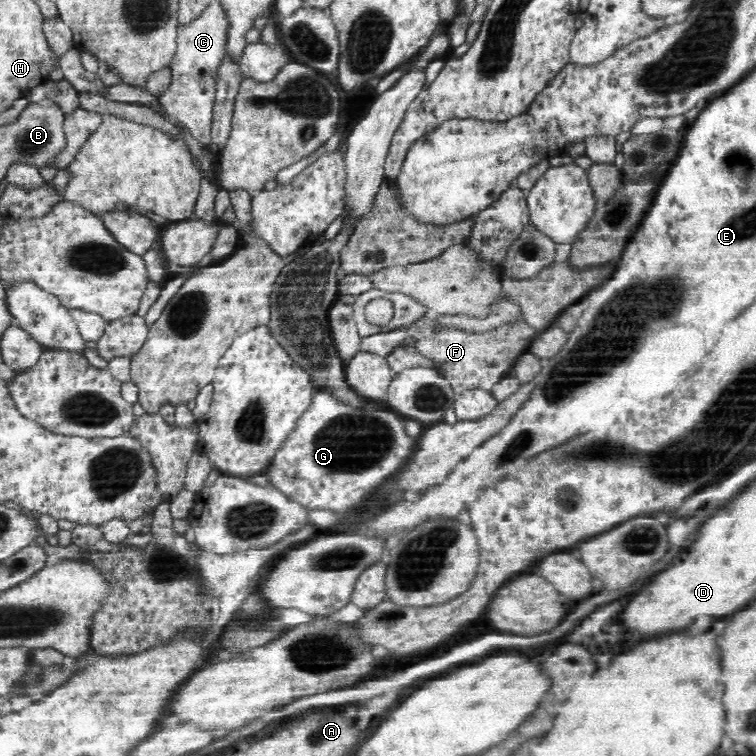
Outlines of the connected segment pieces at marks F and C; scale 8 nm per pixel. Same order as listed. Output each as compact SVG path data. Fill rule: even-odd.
M426 312L406 326L364 339L362 349L386 359L400 348L411 348L418 356L430 360L431 366L446 377L456 396L459 396L466 389L481 388L490 391L497 382L512 373L516 361L528 352L539 334L521 318L483 331L474 332L464 327L442 325L436 321L435 315Z
M217 1L204 10L202 16L178 28L176 56L170 67L173 73L170 86L158 96L158 102L171 117L186 126L191 135L204 145L212 142L214 126L215 76L222 55L226 52L227 29L224 12Z

